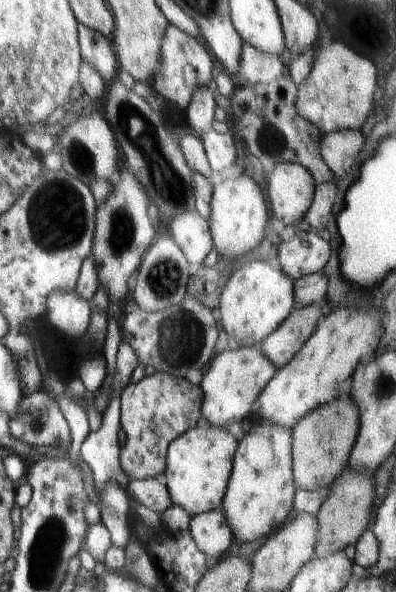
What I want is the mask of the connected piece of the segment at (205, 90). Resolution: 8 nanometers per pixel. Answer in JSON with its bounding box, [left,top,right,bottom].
[185,85,216,134]

